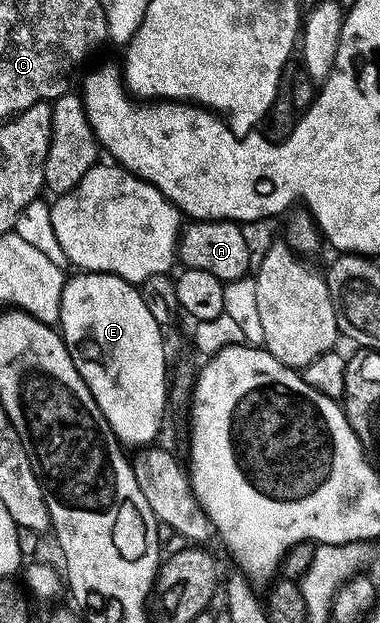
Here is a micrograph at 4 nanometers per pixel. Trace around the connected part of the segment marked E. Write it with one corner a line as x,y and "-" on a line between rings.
84,271
74,272
74,277
70,276
62,287
62,301
59,307
59,332
67,351
71,355
71,363
75,363
75,371
79,371
79,375
83,379
83,383
87,383
87,391
91,391
91,395
95,399
95,403
99,407
99,411
103,415
103,419
107,419
107,423
111,427
111,431
116,435
122,446
137,445
136,447
149,447
154,444
153,441
157,437
157,432
161,429
161,420
165,417
165,405
167,406
167,369
165,373
165,341
161,338
163,327
155,321
154,316
147,311
147,306
141,298
140,288
132,281
125,281
121,277
116,277
110,273
87,273

